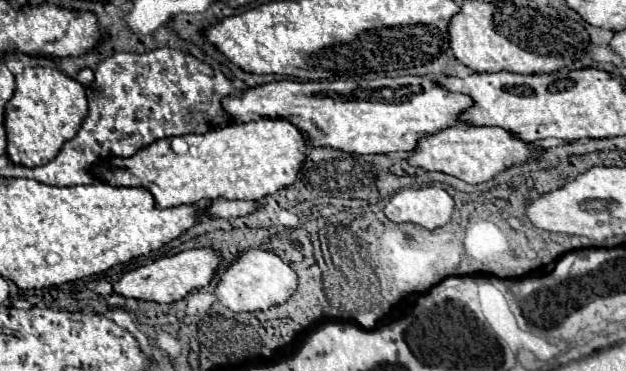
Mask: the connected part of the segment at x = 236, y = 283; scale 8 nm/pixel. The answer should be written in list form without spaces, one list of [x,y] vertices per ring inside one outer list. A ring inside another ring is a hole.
[[[251,249],[245,251],[221,277],[215,297],[231,311],[243,313],[243,311],[265,311],[273,305],[281,305],[291,299],[291,295],[297,289],[297,275],[295,271],[281,261],[281,257],[271,255],[263,249]]]

